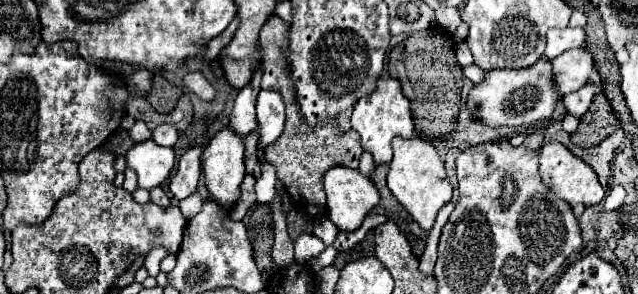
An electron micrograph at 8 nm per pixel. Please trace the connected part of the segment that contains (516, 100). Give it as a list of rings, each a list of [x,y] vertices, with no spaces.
[[[541,57],[541,61],[537,61],[537,65],[529,69],[491,69],[485,73],[485,79],[481,83],[473,85],[467,95],[469,111],[477,121],[489,127],[519,127],[549,119],[557,101],[559,97],[553,89],[553,73],[549,69],[547,57]]]

